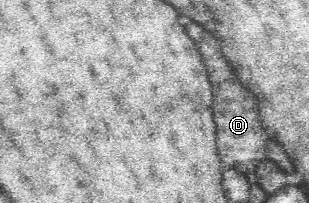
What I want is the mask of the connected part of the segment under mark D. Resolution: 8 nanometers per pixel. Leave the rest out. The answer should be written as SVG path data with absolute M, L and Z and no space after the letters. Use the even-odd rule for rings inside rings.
M191 22L187 26L189 36L199 44L201 56L205 60L205 66L209 70L209 78L213 84L213 116L217 127L217 148L220 159L226 165L232 166L235 170L253 177L256 166L263 160L267 159L267 134L261 126L259 120L259 110L257 110L257 100L251 98L251 92L241 86L237 74L227 66L219 44L215 38L203 30L199 24ZM247 98L247 102L245 102Z

